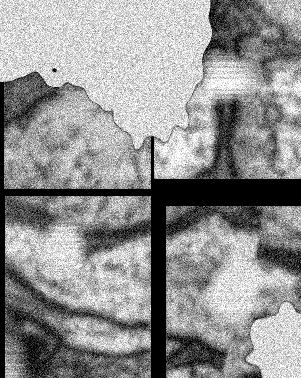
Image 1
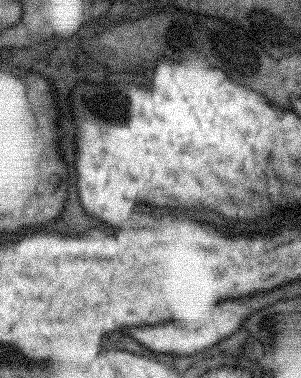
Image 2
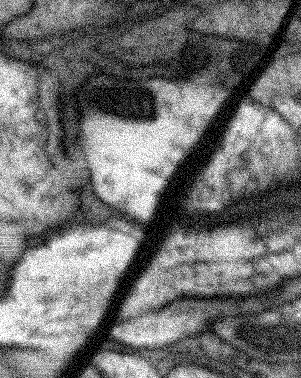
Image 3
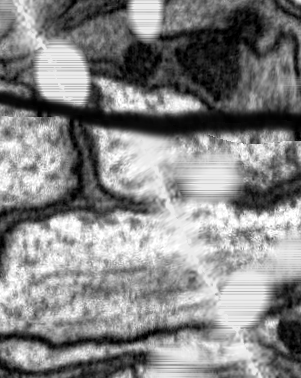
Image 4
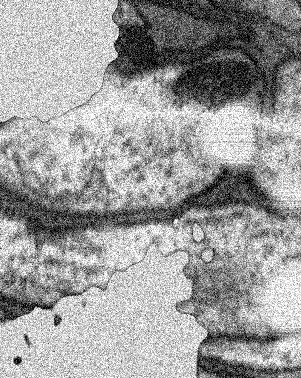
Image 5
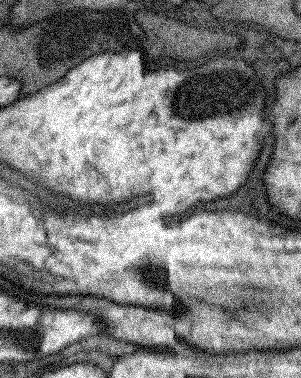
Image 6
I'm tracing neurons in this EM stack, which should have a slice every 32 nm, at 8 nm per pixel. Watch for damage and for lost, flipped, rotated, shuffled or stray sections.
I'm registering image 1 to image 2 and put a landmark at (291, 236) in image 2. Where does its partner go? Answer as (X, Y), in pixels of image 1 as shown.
(31, 227)

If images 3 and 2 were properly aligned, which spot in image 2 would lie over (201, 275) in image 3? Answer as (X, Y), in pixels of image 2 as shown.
(240, 275)

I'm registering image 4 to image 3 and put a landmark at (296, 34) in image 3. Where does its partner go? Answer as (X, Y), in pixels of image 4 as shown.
(280, 20)

